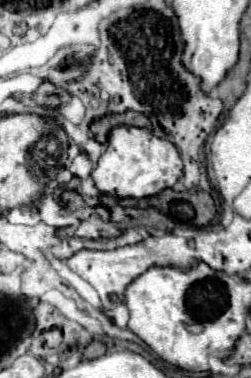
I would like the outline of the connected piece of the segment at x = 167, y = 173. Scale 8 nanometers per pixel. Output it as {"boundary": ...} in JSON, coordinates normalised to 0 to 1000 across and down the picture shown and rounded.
{"boundary":[[[470,333],[438,354],[422,402],[398,413],[382,450],[367,455],[375,487],[406,513],[462,524],[590,524],[629,519],[645,503],[685,497],[733,466],[733,439],[693,381],[622,365],[598,344],[534,333]]]}

